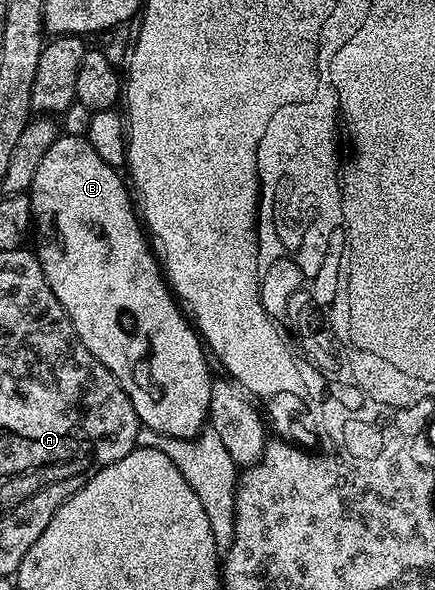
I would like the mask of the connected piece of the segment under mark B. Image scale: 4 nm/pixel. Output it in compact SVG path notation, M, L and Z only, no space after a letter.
M64 133L58 134L57 140L51 145L51 149L47 149L47 153L43 153L43 157L35 169L35 181L29 186L27 192L31 201L31 209L33 210L35 235L36 238L37 235L41 238L41 244L35 247L35 254L39 262L41 262L41 268L51 293L55 293L59 305L63 305L63 309L67 313L67 317L71 321L79 341L83 341L83 345L87 345L87 353L91 353L91 357L95 357L112 373L115 381L119 381L123 393L127 393L131 405L135 405L135 413L138 420L144 426L176 439L196 439L206 426L209 417L209 406L211 405L211 385L213 379L211 374L209 375L209 363L205 360L207 351L203 346L200 334L194 330L190 320L183 314L182 308L179 306L178 300L175 298L174 292L163 274L162 264L159 262L158 256L155 254L146 232L143 230L142 220L135 210L135 203L131 198L130 188L127 186L127 183L127 188L125 188L124 181L117 175L120 175L118 168L107 165L107 161L103 161L103 157L99 157L99 153L95 153L95 149L91 149L88 139L71 137Z

